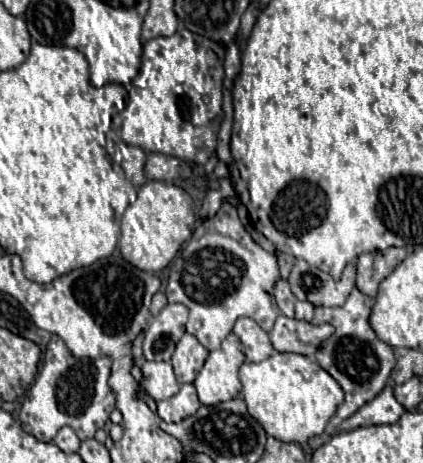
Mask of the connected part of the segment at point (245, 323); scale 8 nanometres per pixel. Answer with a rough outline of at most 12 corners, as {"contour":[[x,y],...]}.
{"contour":[[239,319],[233,333],[249,361],[265,361],[275,349],[253,321]]}

